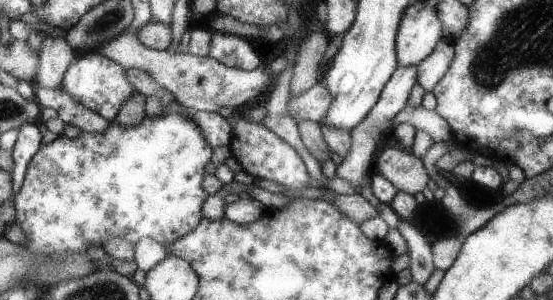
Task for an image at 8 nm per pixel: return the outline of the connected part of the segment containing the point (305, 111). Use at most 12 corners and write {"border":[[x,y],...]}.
{"border":[[326,84],[292,98],[296,121],[320,122],[329,114],[334,96]]}

